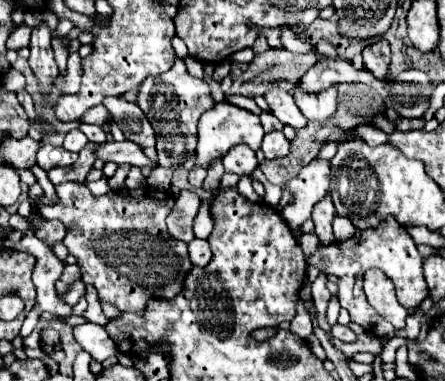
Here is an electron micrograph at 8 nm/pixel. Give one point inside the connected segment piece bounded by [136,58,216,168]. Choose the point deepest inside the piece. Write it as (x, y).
(158, 97)

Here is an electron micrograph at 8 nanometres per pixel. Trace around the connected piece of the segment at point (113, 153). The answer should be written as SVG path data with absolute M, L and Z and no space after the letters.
M130 140L124 142L104 142L96 148L96 158L102 162L116 162L116 164L130 164L130 166L152 166L152 162L146 158L142 148L138 144L132 144Z

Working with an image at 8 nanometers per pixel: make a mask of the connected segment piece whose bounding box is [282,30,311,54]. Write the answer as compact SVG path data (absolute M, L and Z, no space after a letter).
M284 30L284 34L282 34L282 44L284 44L284 48L288 48L289 51L295 53L305 54L311 49L311 45L308 43L308 46L298 38L296 38L296 34L292 34L290 30Z

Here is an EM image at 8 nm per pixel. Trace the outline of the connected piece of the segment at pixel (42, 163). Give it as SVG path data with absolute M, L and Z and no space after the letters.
M42 144L38 150L38 166L46 172L56 166L70 166L78 158L78 153L68 152L63 147L52 146L52 144Z

